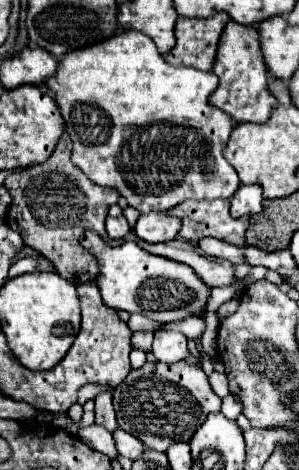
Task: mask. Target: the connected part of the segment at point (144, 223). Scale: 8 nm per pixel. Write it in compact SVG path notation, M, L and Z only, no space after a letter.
M149 212L139 216L133 230L145 242L169 242L177 238L181 220L169 216L167 212Z

